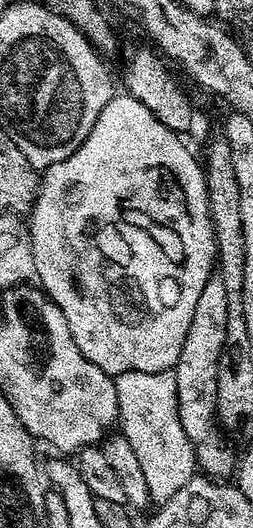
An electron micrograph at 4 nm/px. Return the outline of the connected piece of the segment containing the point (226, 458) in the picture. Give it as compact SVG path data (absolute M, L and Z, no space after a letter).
M215 272L205 288L201 288L201 297L193 307L193 321L189 324L189 332L185 332L185 344L181 344L181 356L177 356L173 373L177 384L177 408L181 428L185 428L185 436L189 436L191 445L195 447L196 467L206 477L216 480L230 479L237 470L236 451L231 451L231 446L223 435L226 434L224 427L220 426L215 417L217 364L221 360L225 344L225 324L229 324L229 296L225 292L221 276Z

